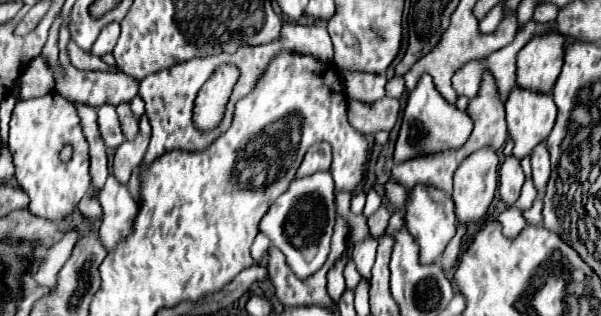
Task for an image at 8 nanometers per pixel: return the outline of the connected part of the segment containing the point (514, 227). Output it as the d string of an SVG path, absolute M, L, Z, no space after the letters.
M509 207L507 211L503 211L503 213L499 215L499 221L501 221L503 233L505 233L507 237L519 235L519 233L523 231L523 227L529 225L527 219L523 217L523 213L521 213L519 209L515 209L515 207Z

